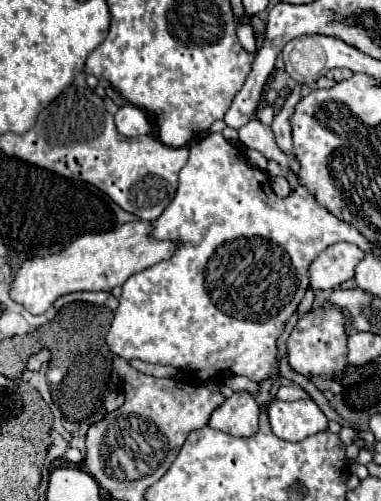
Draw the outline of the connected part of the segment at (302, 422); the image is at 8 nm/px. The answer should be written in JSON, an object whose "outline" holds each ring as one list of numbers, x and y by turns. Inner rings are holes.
{"outline":[[275,399,269,405,269,421,271,421,273,433,285,441,303,441,303,439,327,429,327,417,313,399,299,399,299,401,291,401,291,403]]}

